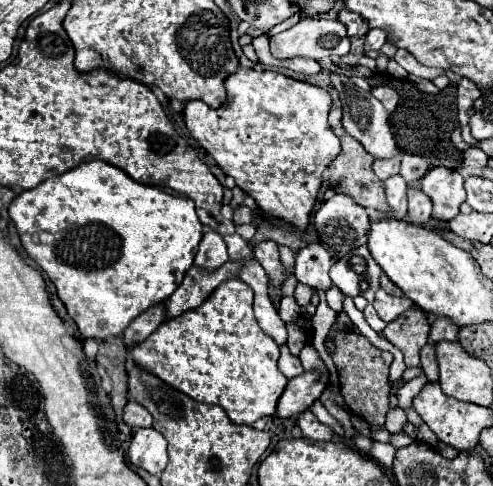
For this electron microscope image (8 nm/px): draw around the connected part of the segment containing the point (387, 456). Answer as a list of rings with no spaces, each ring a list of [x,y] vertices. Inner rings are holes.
[[[373,442],[371,450],[369,450],[369,456],[379,462],[383,468],[391,468],[391,462],[393,462],[393,454],[395,454],[395,448],[391,444],[381,444],[381,442]]]

